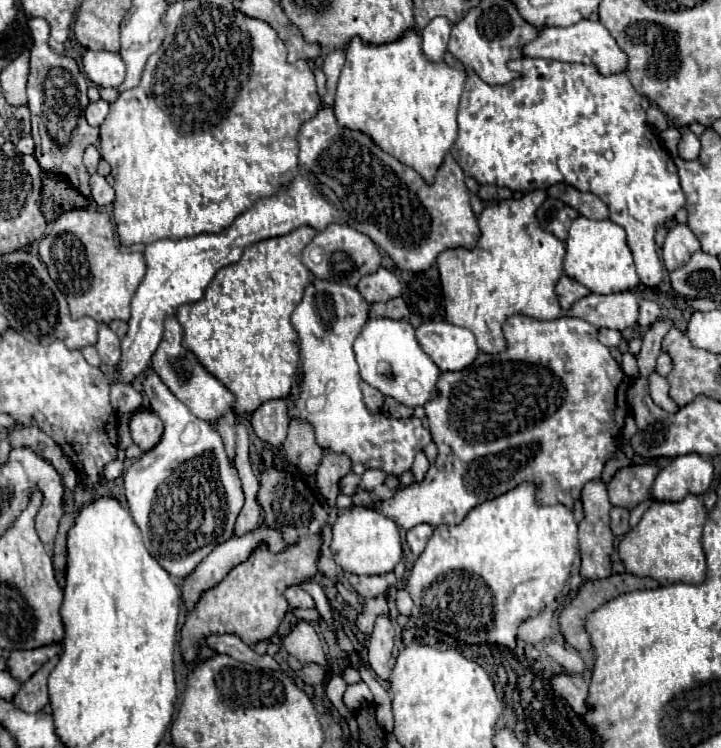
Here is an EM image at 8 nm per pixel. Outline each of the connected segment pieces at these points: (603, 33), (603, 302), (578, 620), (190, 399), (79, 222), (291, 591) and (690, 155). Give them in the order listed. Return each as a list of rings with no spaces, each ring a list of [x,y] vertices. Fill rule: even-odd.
[[[579,20],[573,26],[557,28],[557,26],[545,26],[539,30],[537,38],[527,42],[521,50],[527,58],[549,58],[559,62],[579,62],[579,64],[593,64],[603,74],[617,74],[623,72],[627,66],[627,56],[619,50],[613,36],[607,32],[607,28],[601,22],[591,20]]]
[[[615,292],[615,294],[589,294],[573,304],[567,316],[577,316],[591,322],[595,328],[615,328],[625,330],[637,322],[639,300],[633,292]]]
[[[611,574],[609,578],[605,580],[587,580],[577,596],[563,608],[561,616],[559,616],[559,624],[561,624],[561,632],[567,640],[567,644],[571,644],[573,648],[577,648],[581,654],[585,652],[591,652],[593,646],[591,646],[591,640],[589,640],[589,634],[585,632],[585,620],[587,620],[587,614],[591,614],[593,610],[597,610],[599,606],[603,606],[605,602],[609,602],[611,598],[617,598],[621,594],[627,594],[627,592],[633,592],[633,590],[645,590],[645,588],[657,588],[657,582],[651,580],[651,578],[639,578],[639,576],[633,576],[633,574]]]
[[[175,316],[165,320],[165,332],[163,332],[163,340],[159,344],[159,348],[155,350],[153,358],[151,358],[151,366],[157,372],[157,376],[163,380],[163,384],[173,392],[173,396],[177,400],[181,400],[197,418],[203,418],[207,422],[221,418],[223,414],[233,410],[233,402],[235,396],[229,392],[229,388],[225,388],[215,376],[211,376],[197,360],[197,356],[183,348],[183,328],[177,322]]]
[[[69,210],[61,214],[51,232],[39,242],[39,256],[47,264],[53,282],[63,290],[73,318],[91,316],[97,322],[129,320],[131,298],[145,276],[143,254],[125,254],[119,250],[113,220],[95,210]]]
[[[289,586],[285,590],[285,598],[291,608],[313,608],[315,606],[313,598],[301,586]]]
[[[689,128],[683,130],[681,142],[679,142],[679,158],[683,158],[683,160],[695,160],[699,156],[699,150],[701,150],[699,138]]]

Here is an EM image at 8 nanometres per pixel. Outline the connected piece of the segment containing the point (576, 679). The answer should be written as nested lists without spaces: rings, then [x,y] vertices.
[[[567,674],[557,676],[553,680],[553,688],[569,702],[569,706],[577,714],[585,716],[585,712],[589,710],[589,700],[587,700],[589,698],[589,684],[585,682],[583,676],[567,676]]]

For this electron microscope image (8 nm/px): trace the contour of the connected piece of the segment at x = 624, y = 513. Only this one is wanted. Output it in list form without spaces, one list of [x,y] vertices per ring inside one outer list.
[[[615,506],[611,510],[611,530],[615,536],[623,536],[629,530],[629,510]]]

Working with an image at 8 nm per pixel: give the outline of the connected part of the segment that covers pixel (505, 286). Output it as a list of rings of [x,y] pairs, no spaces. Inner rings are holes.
[[[535,190],[521,198],[509,198],[499,204],[487,202],[483,214],[479,216],[481,238],[477,246],[473,250],[465,250],[465,248],[445,250],[437,258],[443,296],[445,296],[445,318],[455,326],[469,328],[477,338],[479,350],[485,354],[499,354],[507,348],[501,326],[509,316],[525,314],[537,320],[555,320],[563,314],[557,302],[555,284],[563,274],[565,244],[557,240],[553,234],[539,228],[535,212],[543,200],[545,200],[545,192]]]

